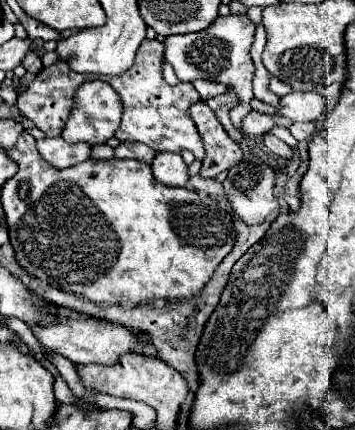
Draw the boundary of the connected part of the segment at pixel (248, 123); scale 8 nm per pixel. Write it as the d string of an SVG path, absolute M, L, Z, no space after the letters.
M251 110L251 112L241 120L241 128L243 128L243 134L247 136L247 140L253 142L255 146L259 146L259 144L261 144L261 136L267 134L267 130L271 130L275 124L279 124L279 120L285 120L285 118L267 116L267 114L259 114L259 112Z

